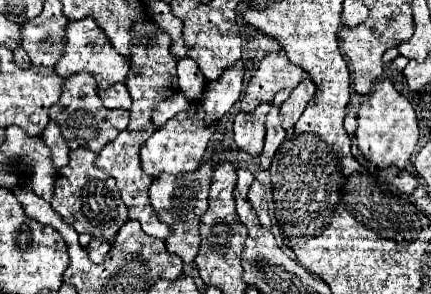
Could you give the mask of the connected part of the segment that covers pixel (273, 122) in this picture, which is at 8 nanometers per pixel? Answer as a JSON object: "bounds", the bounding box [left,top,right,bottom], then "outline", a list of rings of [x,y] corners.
{"bounds":[260,106,286,170],"outline":[[[272,106],[270,116],[266,118],[266,142],[264,142],[264,150],[260,154],[262,170],[270,170],[272,160],[274,160],[274,156],[278,152],[278,146],[282,146],[284,140],[286,140],[286,130],[280,126],[278,108]]]}

